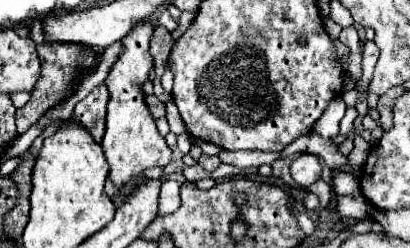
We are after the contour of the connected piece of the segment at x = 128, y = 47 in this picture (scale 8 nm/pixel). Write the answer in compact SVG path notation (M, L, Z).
M144 20L136 22L130 28L130 34L122 38L122 52L114 66L110 68L104 84L110 92L108 100L108 114L106 114L106 134L102 138L102 148L106 154L106 160L110 164L110 180L122 188L128 180L134 176L140 176L150 166L162 166L170 162L172 150L168 148L166 140L156 130L156 122L144 102L142 86L150 74L154 58L150 56L150 38L152 38L154 26Z

